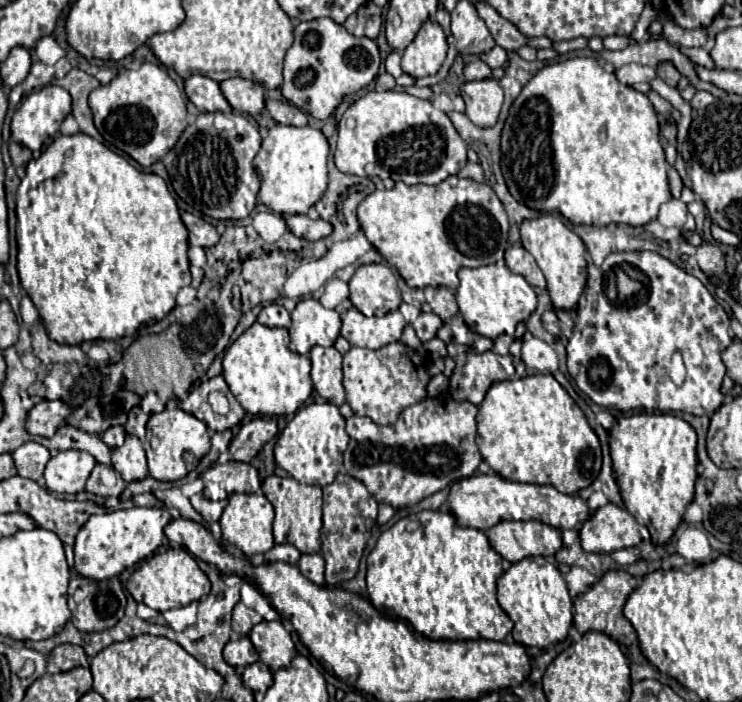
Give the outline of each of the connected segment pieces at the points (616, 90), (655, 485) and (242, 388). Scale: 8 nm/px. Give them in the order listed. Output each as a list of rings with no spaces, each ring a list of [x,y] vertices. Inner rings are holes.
[[[570,58],[564,62],[544,66],[528,82],[528,86],[524,86],[524,90],[520,92],[520,96],[512,104],[508,120],[506,120],[504,130],[502,130],[502,174],[504,174],[504,180],[510,188],[510,194],[520,204],[526,204],[530,208],[536,208],[542,212],[558,210],[572,224],[610,224],[610,222],[630,224],[630,226],[648,224],[650,220],[654,220],[658,216],[660,204],[664,204],[672,198],[670,190],[668,190],[666,170],[668,170],[668,162],[664,156],[664,148],[660,144],[660,122],[658,122],[658,114],[656,114],[652,102],[648,100],[646,94],[642,94],[630,86],[620,84],[616,74],[608,72],[604,66],[600,66],[600,62],[596,58]]]
[[[624,414],[610,430],[610,454],[626,510],[650,528],[652,542],[666,544],[694,498],[696,430],[672,414]]]
[[[254,322],[224,354],[224,372],[230,392],[248,414],[280,416],[296,412],[310,396],[310,360],[288,348],[288,330]]]

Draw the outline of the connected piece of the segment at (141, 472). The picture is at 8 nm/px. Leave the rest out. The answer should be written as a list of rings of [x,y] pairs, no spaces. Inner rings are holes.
[[[126,436],[124,446],[112,450],[112,466],[122,474],[126,482],[134,482],[148,476],[146,452],[136,436]]]

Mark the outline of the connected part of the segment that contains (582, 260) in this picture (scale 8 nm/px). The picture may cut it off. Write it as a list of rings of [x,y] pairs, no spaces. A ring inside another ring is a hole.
[[[540,214],[538,218],[524,220],[520,226],[522,246],[534,256],[540,270],[546,276],[548,292],[556,308],[570,310],[576,308],[584,286],[586,286],[586,246],[584,242],[554,214]]]

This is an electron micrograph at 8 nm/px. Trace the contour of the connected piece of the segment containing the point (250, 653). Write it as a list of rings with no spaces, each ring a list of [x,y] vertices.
[[[248,636],[228,642],[224,648],[224,660],[234,668],[244,668],[248,664],[258,662],[256,650],[252,650],[252,642],[248,642]]]

